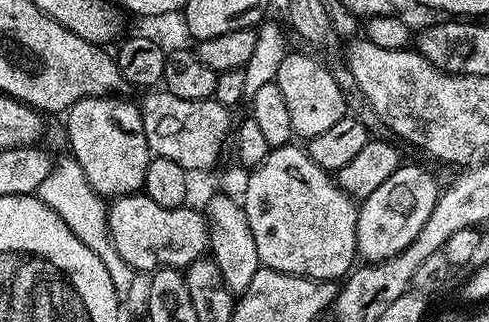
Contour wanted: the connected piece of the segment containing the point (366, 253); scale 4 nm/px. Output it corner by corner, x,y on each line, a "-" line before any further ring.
403,163
374,193
359,203
358,227
355,230
357,255
367,263
397,256
418,236
441,191
441,185
436,185
435,178
424,167

